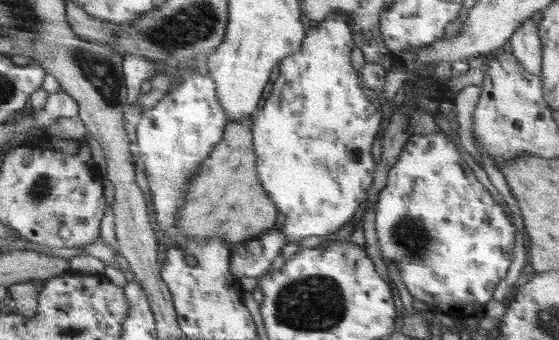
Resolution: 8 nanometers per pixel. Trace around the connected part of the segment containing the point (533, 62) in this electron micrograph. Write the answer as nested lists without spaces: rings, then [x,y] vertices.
[[[527,19],[512,34],[509,41],[512,46],[512,53],[522,68],[540,78],[542,42],[538,35],[537,24],[533,20]]]

